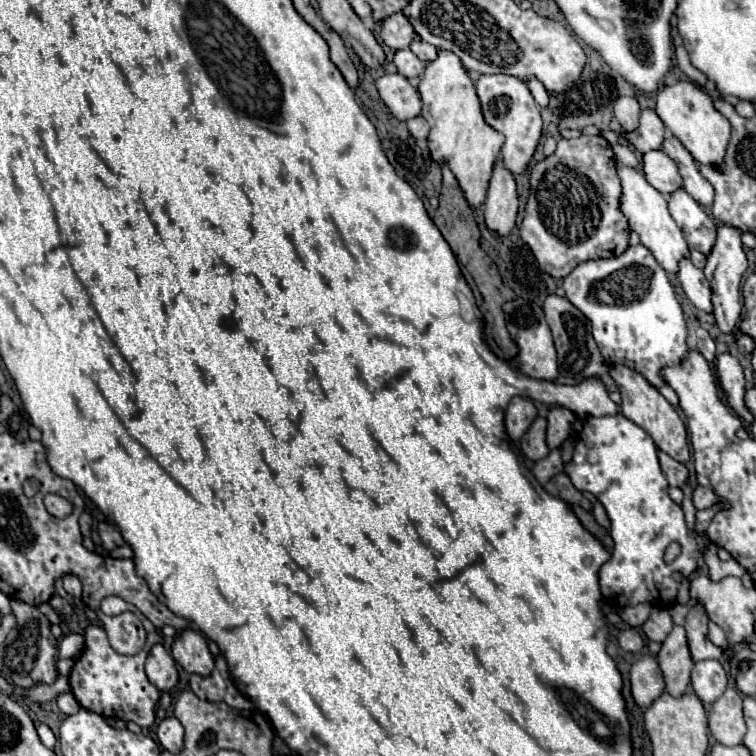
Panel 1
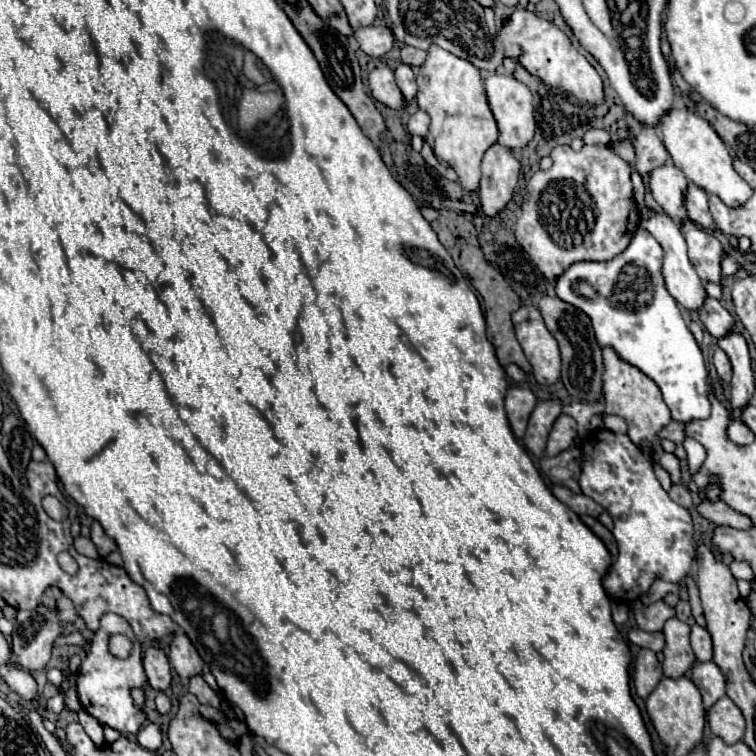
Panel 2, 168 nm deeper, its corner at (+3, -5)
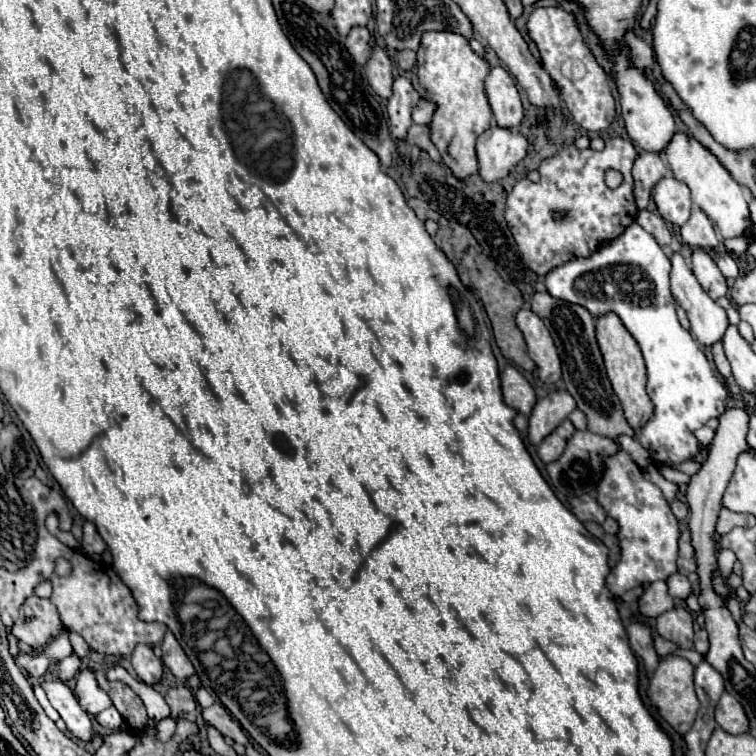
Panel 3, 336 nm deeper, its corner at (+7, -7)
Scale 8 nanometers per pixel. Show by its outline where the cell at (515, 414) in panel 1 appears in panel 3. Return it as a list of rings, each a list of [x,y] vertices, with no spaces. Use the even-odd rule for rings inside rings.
[[[508,365],[502,373],[502,393],[504,393],[504,401],[514,407],[516,411],[520,411],[514,419],[514,425],[520,433],[526,433],[528,429],[528,419],[530,419],[530,411],[536,403],[536,393],[532,389],[532,385],[526,381],[526,377],[514,367]]]

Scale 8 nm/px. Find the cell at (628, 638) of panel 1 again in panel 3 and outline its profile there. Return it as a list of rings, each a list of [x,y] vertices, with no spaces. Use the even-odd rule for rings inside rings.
[[[660,635],[654,637],[654,647],[656,647],[658,655],[670,655],[670,653],[674,653],[678,649],[678,645],[674,641],[668,641],[668,639],[660,637]]]

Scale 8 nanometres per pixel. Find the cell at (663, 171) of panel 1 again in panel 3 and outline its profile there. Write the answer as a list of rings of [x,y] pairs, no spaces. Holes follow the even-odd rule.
[[[664,177],[654,187],[654,201],[662,219],[670,225],[684,225],[690,217],[692,201],[690,189],[684,183],[678,183],[674,177]]]

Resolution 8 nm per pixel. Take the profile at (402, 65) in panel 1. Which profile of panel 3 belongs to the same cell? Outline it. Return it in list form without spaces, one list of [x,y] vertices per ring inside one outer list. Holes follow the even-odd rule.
[[[398,77],[392,87],[392,97],[388,99],[388,117],[390,117],[390,137],[396,141],[406,139],[406,133],[412,125],[412,109],[416,107],[420,95],[406,77]]]

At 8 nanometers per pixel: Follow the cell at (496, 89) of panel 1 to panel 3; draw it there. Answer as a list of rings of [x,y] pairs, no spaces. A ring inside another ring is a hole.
[[[496,65],[490,69],[486,77],[486,95],[496,123],[502,123],[502,127],[518,127],[522,123],[522,101],[514,79],[504,67]]]

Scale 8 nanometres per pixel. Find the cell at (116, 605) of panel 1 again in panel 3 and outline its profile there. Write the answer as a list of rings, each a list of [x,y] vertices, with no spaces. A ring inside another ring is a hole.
[[[82,669],[80,675],[76,677],[76,697],[84,707],[84,711],[92,715],[98,715],[106,707],[112,707],[110,697],[98,687],[94,673],[90,669]]]

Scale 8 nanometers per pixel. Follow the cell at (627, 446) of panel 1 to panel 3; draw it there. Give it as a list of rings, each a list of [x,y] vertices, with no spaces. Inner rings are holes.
[[[618,451],[614,457],[608,457],[606,459],[606,475],[602,477],[602,483],[598,485],[598,493],[596,493],[596,499],[598,503],[606,509],[606,513],[618,521],[620,525],[620,531],[618,531],[618,541],[620,541],[620,547],[622,547],[622,555],[620,555],[620,561],[618,565],[610,571],[608,579],[606,579],[606,585],[608,589],[616,595],[616,597],[622,597],[626,591],[642,585],[642,583],[652,583],[654,579],[668,579],[670,575],[674,575],[678,569],[676,569],[676,557],[678,557],[678,535],[680,535],[680,529],[678,529],[678,521],[676,517],[672,515],[666,499],[662,497],[662,491],[646,481],[642,477],[642,471],[640,467],[630,459],[630,455],[626,455],[626,451]]]

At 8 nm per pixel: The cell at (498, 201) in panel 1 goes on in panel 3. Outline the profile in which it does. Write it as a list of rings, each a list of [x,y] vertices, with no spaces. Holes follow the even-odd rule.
[[[492,123],[476,141],[482,179],[488,183],[504,179],[526,157],[526,149],[528,141],[520,131]]]

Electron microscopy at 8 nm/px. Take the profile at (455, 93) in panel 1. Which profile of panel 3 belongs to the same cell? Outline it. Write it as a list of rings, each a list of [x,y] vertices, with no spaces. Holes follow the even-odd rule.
[[[424,31],[418,47],[416,73],[411,78],[413,87],[424,99],[434,99],[438,109],[430,123],[432,141],[440,149],[442,157],[454,159],[452,171],[458,177],[468,177],[478,171],[476,161],[476,137],[490,127],[492,109],[484,93],[484,79],[490,65],[484,57],[476,55],[470,47],[470,39],[452,31]]]

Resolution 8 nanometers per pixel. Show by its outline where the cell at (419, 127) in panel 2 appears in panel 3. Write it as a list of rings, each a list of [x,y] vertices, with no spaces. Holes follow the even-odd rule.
[[[420,99],[418,105],[414,107],[412,111],[412,119],[414,123],[420,123],[420,125],[428,125],[432,121],[432,115],[436,111],[436,103],[434,101],[426,101],[426,99]]]

